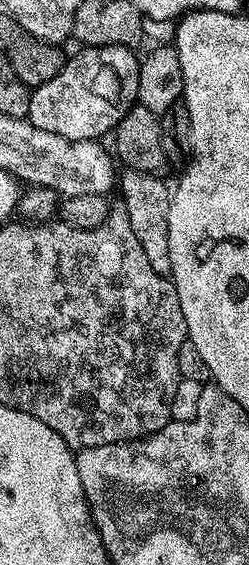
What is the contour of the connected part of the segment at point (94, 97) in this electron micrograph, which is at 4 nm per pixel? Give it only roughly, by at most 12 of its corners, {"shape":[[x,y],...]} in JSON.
{"shape":[[128,45],[85,47],[29,93],[27,120],[95,141],[137,101]]}

